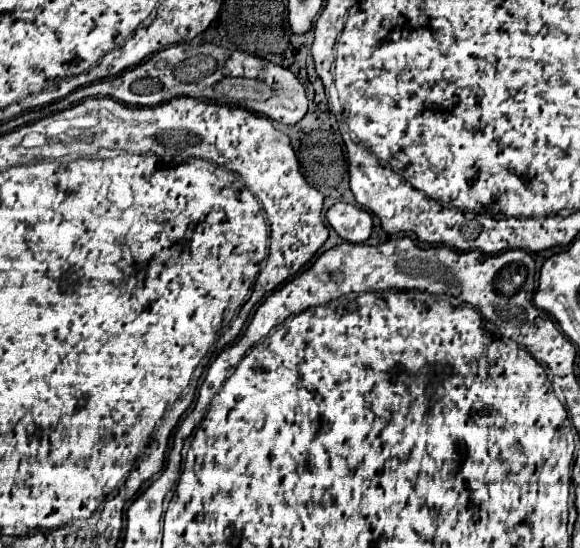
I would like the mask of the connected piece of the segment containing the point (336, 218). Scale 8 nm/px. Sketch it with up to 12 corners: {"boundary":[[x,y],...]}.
{"boundary":[[336,203],[326,219],[342,239],[364,243],[372,215],[358,205]]}

